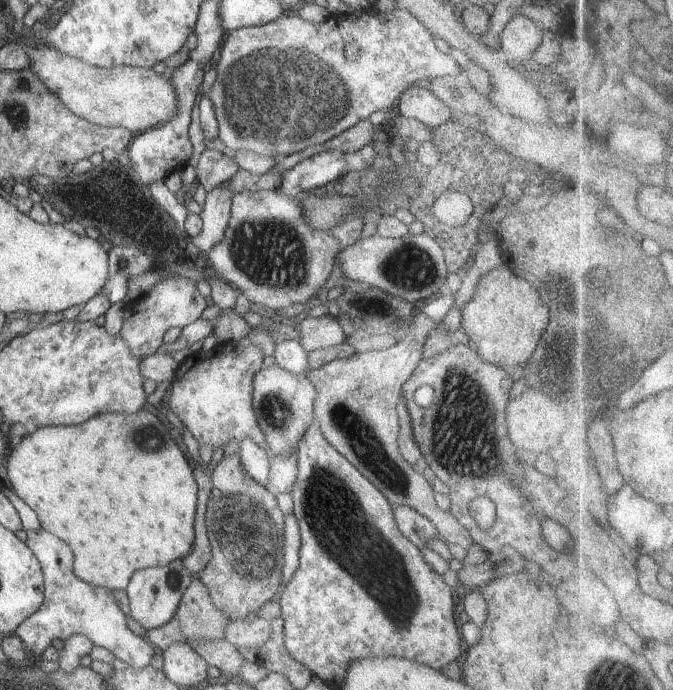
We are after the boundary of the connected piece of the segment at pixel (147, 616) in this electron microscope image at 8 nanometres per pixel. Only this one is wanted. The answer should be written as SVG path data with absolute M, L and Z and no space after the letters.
M182 559L174 560L166 566L142 568L134 572L125 589L130 600L130 614L147 632L167 624L175 616L184 590L195 577L198 578L199 574L190 574L182 564Z

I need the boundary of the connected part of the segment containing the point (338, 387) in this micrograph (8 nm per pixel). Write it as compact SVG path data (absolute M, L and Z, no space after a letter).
M417 311L407 336L399 338L394 346L332 360L322 368L309 369L306 376L317 391L315 421L326 441L370 480L392 507L404 506L416 510L421 516L429 518L445 542L468 549L474 542L470 531L453 515L437 506L432 486L402 458L397 443L400 418L396 406L400 393L406 380L412 377L416 366L423 360L427 335L440 324L426 315L426 312Z

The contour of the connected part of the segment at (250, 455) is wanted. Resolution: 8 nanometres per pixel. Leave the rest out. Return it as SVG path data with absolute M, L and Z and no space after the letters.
M244 438L240 445L240 462L242 462L242 468L248 474L248 478L252 478L260 486L273 491L269 484L270 454L264 448L260 448L258 444L254 444L250 438Z

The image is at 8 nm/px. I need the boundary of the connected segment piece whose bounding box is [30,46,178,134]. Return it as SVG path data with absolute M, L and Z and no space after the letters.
M34 46L34 48L30 48L30 56L32 56L30 69L32 72L36 72L48 90L55 93L72 114L91 124L102 127L122 127L134 134L144 133L170 122L178 108L178 96L174 86L169 82L167 74L156 74L152 69L132 66L94 68L94 66L88 66L82 60L78 60L74 56L66 56L50 46L40 46L40 48Z

